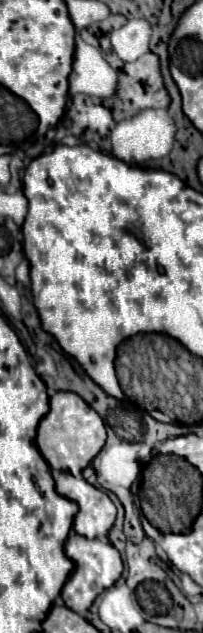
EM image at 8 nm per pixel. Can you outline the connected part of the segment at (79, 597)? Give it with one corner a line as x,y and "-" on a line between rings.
70,531
68,539
64,543
64,553
74,563
74,569
72,569
68,581
64,583
60,595
68,609
72,609
74,613
84,617
88,613
92,601
96,599
96,595
120,579
122,569
124,569
122,559
120,559
120,553
110,543
102,543
98,539
86,539
82,535
76,535
74,531

